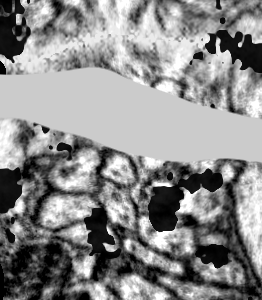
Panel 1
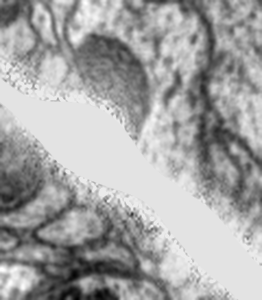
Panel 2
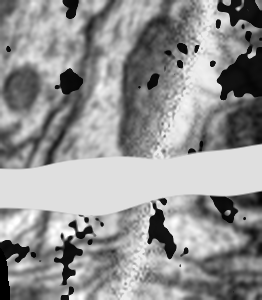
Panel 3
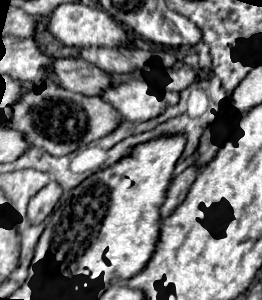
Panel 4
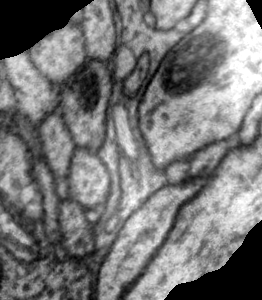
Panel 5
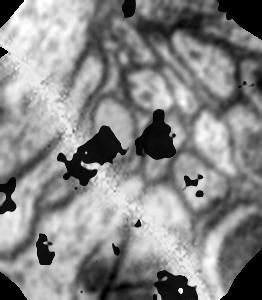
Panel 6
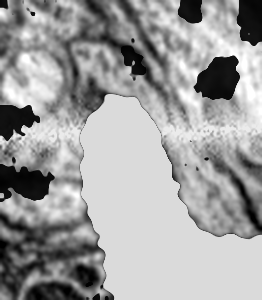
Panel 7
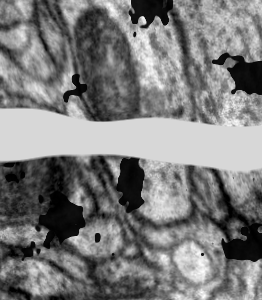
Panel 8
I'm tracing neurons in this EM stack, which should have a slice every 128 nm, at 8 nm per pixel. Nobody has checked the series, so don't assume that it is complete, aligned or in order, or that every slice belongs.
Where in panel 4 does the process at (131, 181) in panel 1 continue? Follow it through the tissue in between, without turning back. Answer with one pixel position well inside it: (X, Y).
(39, 206)

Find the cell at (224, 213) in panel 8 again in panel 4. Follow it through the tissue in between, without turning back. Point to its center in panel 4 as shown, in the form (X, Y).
(183, 181)

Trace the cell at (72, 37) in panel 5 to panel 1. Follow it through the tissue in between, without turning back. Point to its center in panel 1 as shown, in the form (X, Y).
(61, 210)

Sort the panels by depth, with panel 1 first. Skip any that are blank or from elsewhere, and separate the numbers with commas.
1, 6, 5, 4, 8, 2, 3, 7

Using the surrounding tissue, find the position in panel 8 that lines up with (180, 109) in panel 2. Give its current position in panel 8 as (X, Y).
(182, 112)

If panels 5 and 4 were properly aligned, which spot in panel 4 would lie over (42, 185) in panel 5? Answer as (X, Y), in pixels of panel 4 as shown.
(138, 63)

